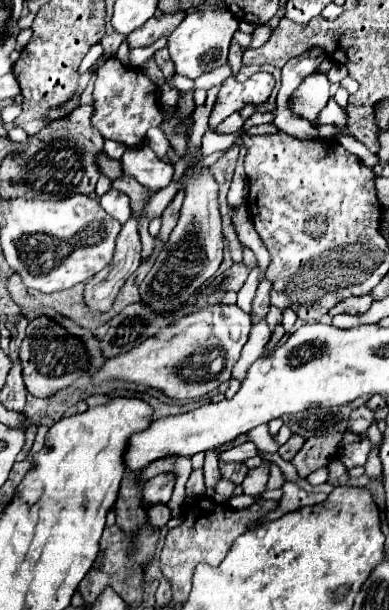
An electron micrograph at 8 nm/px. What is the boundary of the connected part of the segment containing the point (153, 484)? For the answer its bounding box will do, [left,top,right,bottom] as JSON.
[142,474,174,508]

